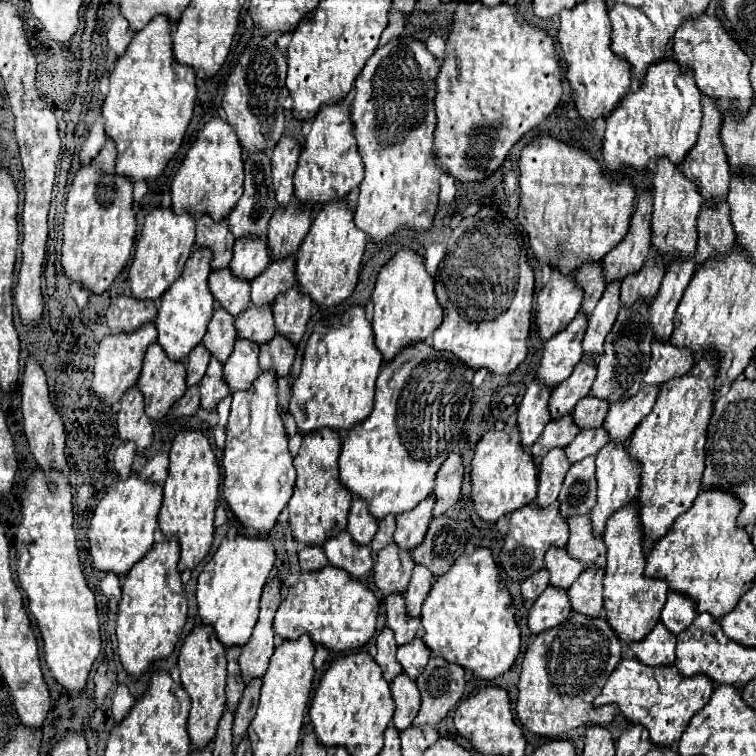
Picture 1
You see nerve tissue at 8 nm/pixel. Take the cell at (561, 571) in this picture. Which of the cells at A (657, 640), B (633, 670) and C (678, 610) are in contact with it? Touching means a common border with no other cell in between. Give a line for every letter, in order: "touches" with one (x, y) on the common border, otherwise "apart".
A: apart
B: apart
C: apart

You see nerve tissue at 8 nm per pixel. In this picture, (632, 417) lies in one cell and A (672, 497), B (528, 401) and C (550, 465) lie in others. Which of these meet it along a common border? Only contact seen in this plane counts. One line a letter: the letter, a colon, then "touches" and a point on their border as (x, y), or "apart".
A: touches (645, 416)
B: apart
C: apart

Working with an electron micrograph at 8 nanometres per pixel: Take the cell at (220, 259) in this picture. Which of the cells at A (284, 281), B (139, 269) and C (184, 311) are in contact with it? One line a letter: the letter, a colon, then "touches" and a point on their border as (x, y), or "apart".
A: apart
B: touches (195, 230)
C: touches (210, 257)

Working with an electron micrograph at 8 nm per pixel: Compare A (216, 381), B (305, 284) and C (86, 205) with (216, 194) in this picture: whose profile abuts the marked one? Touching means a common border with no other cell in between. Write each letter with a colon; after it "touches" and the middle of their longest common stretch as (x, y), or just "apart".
A: apart
B: apart
C: apart

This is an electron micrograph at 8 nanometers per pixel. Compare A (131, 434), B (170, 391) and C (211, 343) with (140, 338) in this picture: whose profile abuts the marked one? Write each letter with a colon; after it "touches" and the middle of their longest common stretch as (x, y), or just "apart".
A: touches (123, 394)
B: touches (143, 362)
C: apart

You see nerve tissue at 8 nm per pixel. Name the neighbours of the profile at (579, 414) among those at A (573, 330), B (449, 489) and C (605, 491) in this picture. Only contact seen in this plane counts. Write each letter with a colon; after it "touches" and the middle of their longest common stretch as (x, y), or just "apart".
A: apart
B: apart
C: apart

